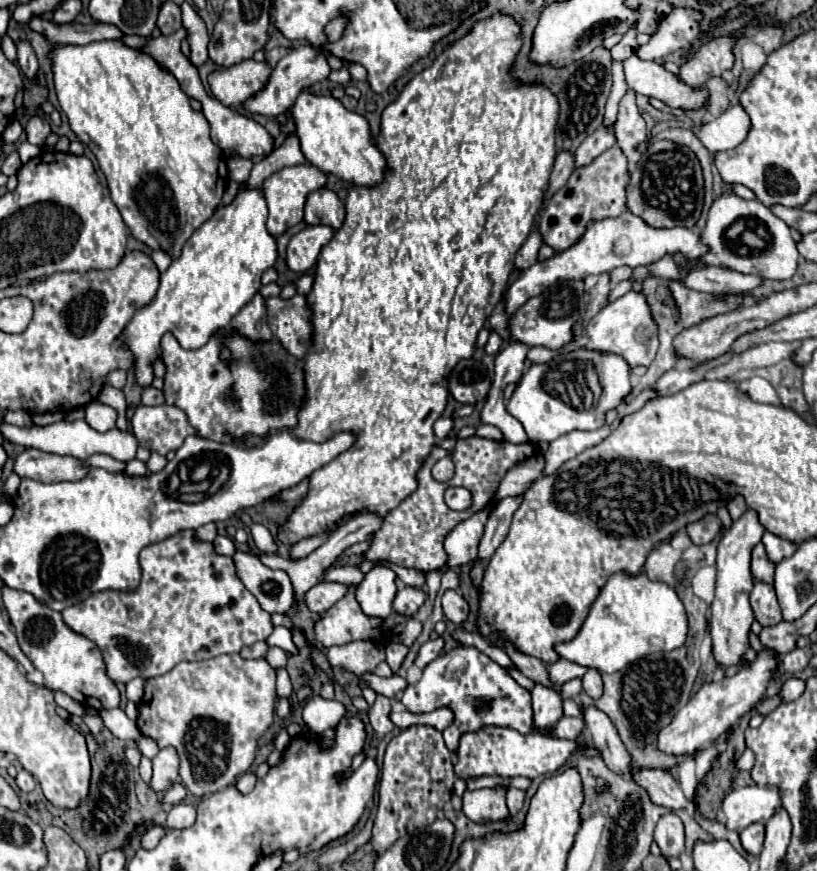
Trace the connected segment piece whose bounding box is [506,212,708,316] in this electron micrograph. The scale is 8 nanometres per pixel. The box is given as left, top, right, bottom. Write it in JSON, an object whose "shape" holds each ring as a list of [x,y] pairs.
{"shape":[[[624,212],[616,218],[604,218],[600,222],[590,222],[588,230],[580,236],[580,242],[574,242],[568,250],[554,254],[548,260],[536,262],[528,270],[520,272],[516,282],[506,292],[506,312],[512,316],[528,298],[538,296],[544,288],[560,282],[560,280],[584,280],[592,274],[610,272],[618,266],[646,266],[662,256],[682,254],[688,260],[700,260],[708,246],[700,242],[700,234],[690,228],[652,228],[642,218],[636,218],[632,212]]]}

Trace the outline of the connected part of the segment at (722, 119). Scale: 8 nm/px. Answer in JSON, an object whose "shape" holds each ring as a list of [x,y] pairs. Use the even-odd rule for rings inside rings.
{"shape":[[[736,104],[730,106],[718,118],[706,120],[696,130],[696,136],[710,152],[718,152],[718,150],[736,148],[746,138],[748,130],[750,130],[750,118],[742,110],[742,106]]]}

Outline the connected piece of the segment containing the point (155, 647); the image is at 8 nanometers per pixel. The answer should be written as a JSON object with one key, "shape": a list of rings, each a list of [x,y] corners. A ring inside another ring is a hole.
{"shape":[[[180,530],[166,540],[146,546],[140,552],[140,584],[130,592],[102,590],[90,594],[84,602],[62,610],[64,622],[78,634],[90,638],[100,648],[108,676],[114,682],[130,682],[132,678],[154,678],[172,670],[178,662],[200,662],[228,652],[240,652],[242,646],[252,646],[258,640],[266,640],[272,632],[270,614],[264,612],[258,600],[248,592],[236,574],[232,556],[214,552],[212,542],[196,538],[194,530]]]}

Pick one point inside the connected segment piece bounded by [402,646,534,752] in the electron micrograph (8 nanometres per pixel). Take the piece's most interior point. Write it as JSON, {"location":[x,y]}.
{"location":[480,693]}

